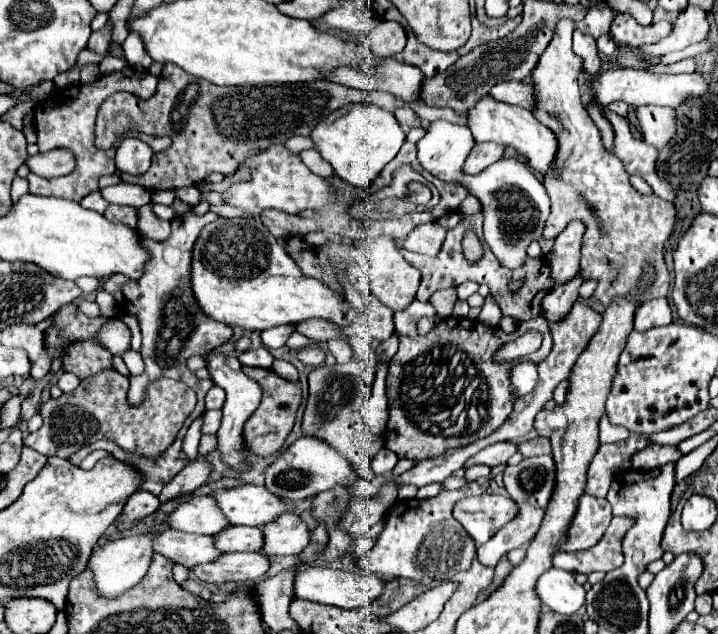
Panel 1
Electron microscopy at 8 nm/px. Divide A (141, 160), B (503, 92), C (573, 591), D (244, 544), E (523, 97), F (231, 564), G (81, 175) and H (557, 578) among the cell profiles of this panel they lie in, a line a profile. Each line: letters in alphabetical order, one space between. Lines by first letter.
A
B E
C H
D
F
G

